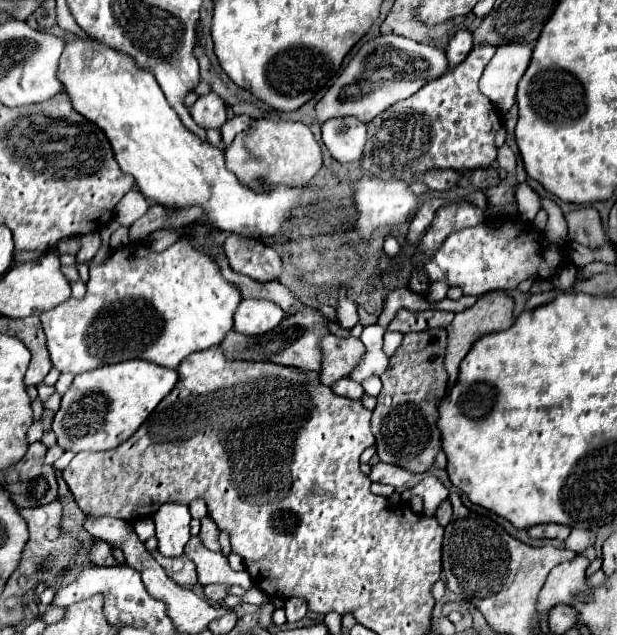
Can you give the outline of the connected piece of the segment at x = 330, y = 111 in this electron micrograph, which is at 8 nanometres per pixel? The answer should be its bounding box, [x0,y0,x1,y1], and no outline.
[316,35,448,123]

